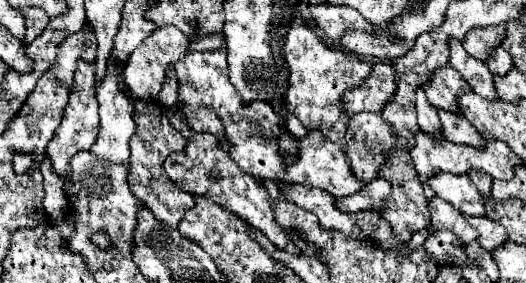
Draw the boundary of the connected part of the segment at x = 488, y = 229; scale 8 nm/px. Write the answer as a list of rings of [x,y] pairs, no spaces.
[[[465,216],[465,220],[469,222],[471,228],[479,230],[477,242],[479,242],[487,252],[491,252],[493,248],[497,248],[501,242],[507,242],[507,240],[509,240],[509,238],[505,236],[505,228],[501,228],[501,224],[491,222],[491,220],[485,218],[485,216]]]

